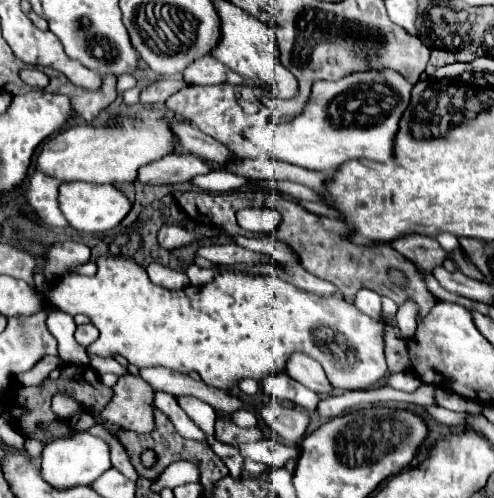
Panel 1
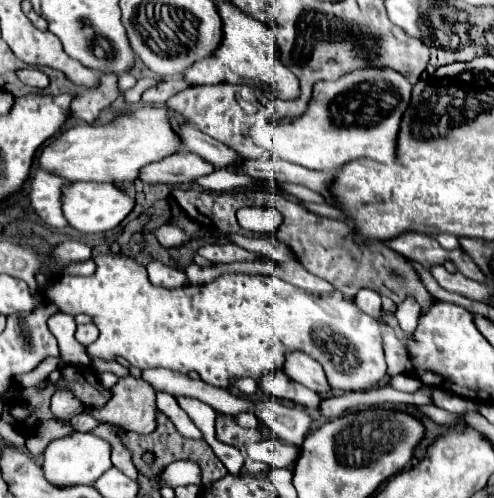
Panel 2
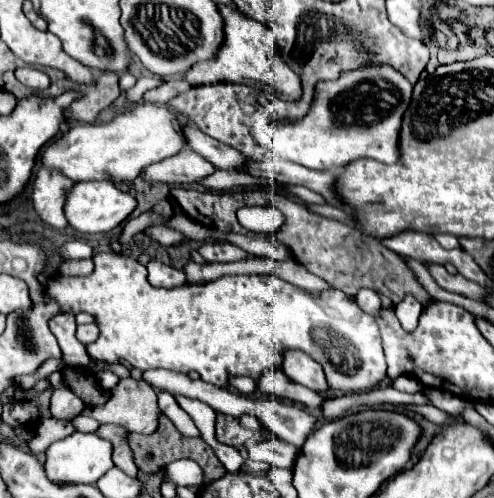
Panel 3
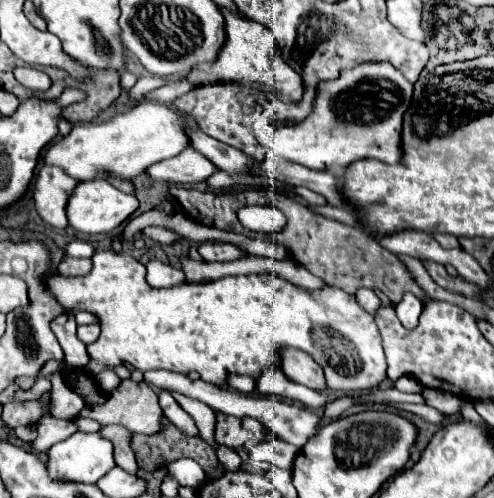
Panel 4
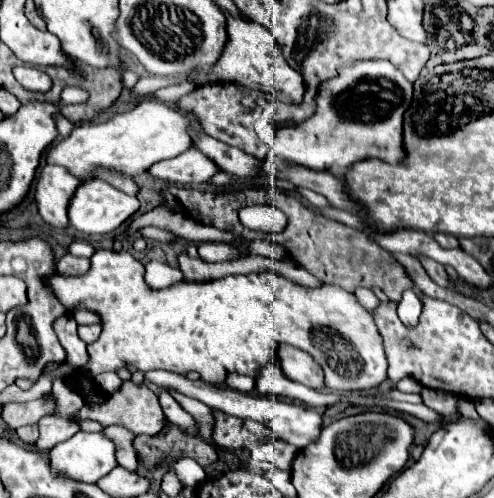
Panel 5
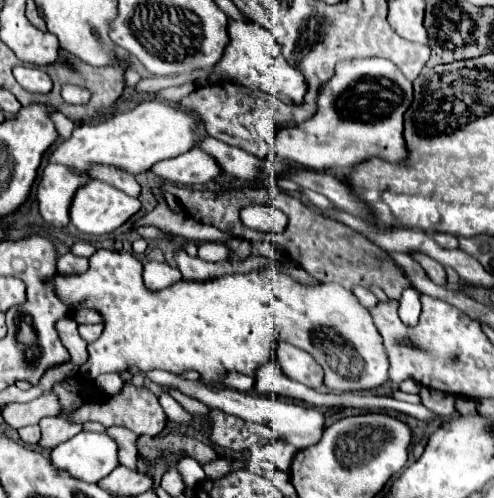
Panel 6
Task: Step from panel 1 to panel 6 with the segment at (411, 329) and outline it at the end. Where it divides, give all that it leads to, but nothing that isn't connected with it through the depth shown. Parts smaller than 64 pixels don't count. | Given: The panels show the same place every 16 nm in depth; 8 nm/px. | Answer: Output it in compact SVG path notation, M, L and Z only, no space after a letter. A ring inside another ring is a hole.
M406 288L402 292L400 298L400 320L408 326L416 326L418 324L418 316L420 316L420 294L414 288Z

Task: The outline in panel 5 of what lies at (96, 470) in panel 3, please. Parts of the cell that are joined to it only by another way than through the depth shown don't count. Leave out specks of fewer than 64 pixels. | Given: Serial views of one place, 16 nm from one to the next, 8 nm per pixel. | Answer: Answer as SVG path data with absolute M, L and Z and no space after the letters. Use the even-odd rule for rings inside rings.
M78 432L50 450L50 466L54 472L66 474L74 480L98 482L118 466L116 444L104 434ZM70 448L74 448L74 452Z

